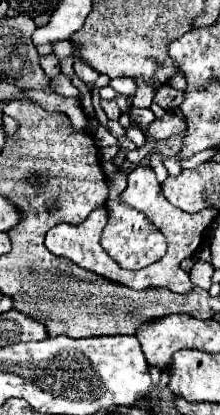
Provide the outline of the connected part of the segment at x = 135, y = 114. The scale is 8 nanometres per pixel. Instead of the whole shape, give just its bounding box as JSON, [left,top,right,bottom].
[131,108,155,126]

